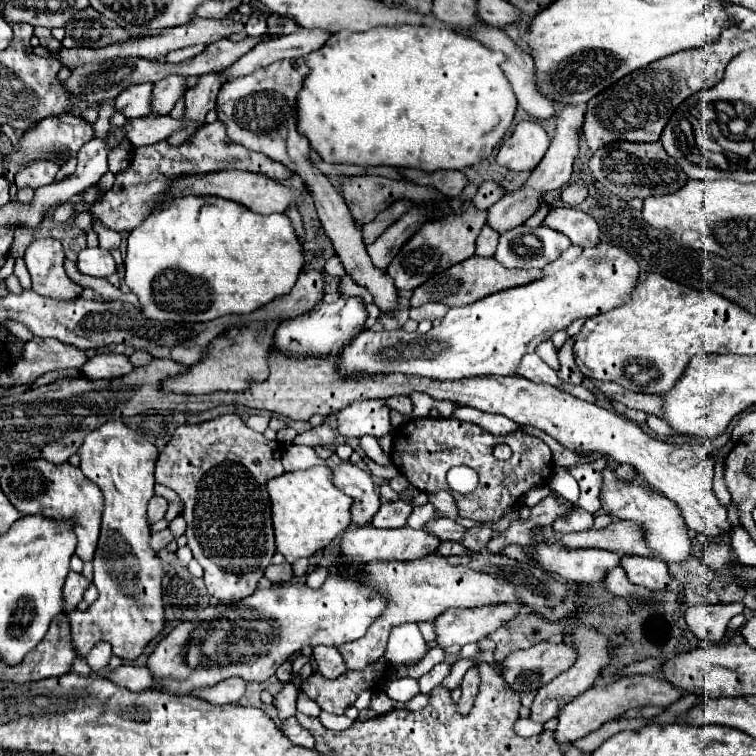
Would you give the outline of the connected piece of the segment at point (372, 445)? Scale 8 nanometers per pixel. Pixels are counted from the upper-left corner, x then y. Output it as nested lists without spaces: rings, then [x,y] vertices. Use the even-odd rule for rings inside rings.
[[[362,437],[360,439],[360,447],[364,449],[364,453],[378,465],[392,465],[392,459],[388,453],[384,453],[378,445],[378,441],[374,437]]]

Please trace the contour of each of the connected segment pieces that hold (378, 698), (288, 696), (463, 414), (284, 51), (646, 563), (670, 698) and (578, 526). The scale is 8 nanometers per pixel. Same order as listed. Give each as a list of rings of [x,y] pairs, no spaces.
[[[378,691],[378,693],[372,695],[372,705],[370,705],[370,709],[376,711],[376,713],[388,713],[390,709],[398,709],[398,707],[400,707],[400,703],[392,701],[384,691]]]
[[[286,683],[284,689],[274,697],[274,707],[280,719],[288,719],[296,715],[296,697],[298,697],[298,689],[292,683]]]
[[[458,407],[456,413],[454,413],[456,419],[462,419],[462,421],[472,421],[476,425],[480,425],[482,429],[490,431],[492,435],[504,435],[504,433],[510,433],[510,431],[516,431],[518,425],[502,415],[496,415],[496,413],[482,413],[478,409],[470,409],[470,407]]]
[[[296,29],[290,35],[282,35],[276,39],[266,39],[260,45],[256,45],[250,53],[240,57],[234,65],[224,69],[224,81],[230,81],[234,77],[244,77],[254,73],[260,67],[266,67],[278,59],[294,59],[294,57],[306,57],[308,53],[320,49],[332,31],[324,29]]]
[[[622,557],[620,561],[622,569],[626,571],[626,577],[634,585],[642,585],[652,591],[668,591],[680,587],[668,573],[668,567],[664,561],[658,561],[658,557]]]
[[[632,675],[632,677],[620,677],[612,683],[606,685],[594,685],[574,701],[570,701],[564,709],[558,713],[558,725],[554,731],[554,739],[560,745],[574,743],[576,739],[582,739],[584,735],[596,731],[600,725],[624,715],[628,709],[634,707],[644,707],[644,705],[660,705],[660,707],[670,707],[674,701],[678,701],[682,693],[674,689],[666,679],[660,677],[650,677],[650,675]]]
[[[580,507],[572,509],[568,515],[560,517],[554,523],[554,531],[556,535],[566,535],[566,533],[578,533],[578,531],[586,531],[592,529],[592,515]]]

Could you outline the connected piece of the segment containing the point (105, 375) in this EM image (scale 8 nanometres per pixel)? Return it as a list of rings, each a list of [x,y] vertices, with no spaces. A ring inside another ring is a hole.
[[[96,355],[86,361],[86,365],[80,367],[82,377],[90,381],[98,379],[116,379],[126,373],[130,373],[134,367],[130,365],[128,357],[124,355]]]

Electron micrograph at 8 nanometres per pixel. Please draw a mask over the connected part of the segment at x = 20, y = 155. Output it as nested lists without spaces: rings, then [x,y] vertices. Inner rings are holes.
[[[64,113],[62,117],[46,117],[46,121],[40,121],[34,129],[28,129],[18,139],[14,149],[4,157],[6,175],[12,179],[18,173],[18,169],[22,169],[22,165],[26,165],[28,161],[40,161],[40,159],[46,161],[46,157],[50,157],[50,161],[66,163],[70,157],[76,157],[80,147],[88,143],[92,137],[94,137],[92,125],[88,125],[82,117],[76,117],[70,113]]]

